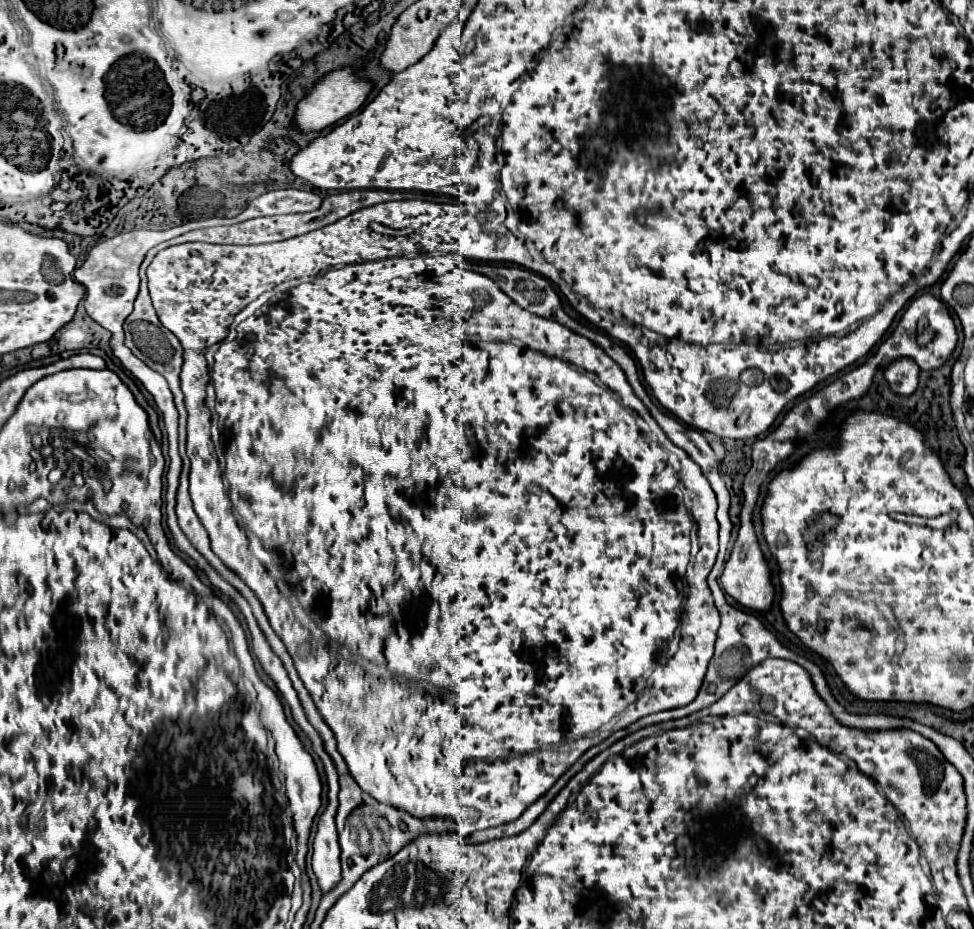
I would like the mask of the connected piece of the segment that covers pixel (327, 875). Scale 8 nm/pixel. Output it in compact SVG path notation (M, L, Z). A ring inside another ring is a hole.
M319 818L317 834L315 834L315 840L313 840L313 858L311 858L311 862L313 862L311 866L313 866L313 872L315 872L317 882L321 886L321 892L327 894L329 890L333 890L339 884L341 866L339 866L339 842L335 840L335 826L325 826L325 822L321 822L321 818Z

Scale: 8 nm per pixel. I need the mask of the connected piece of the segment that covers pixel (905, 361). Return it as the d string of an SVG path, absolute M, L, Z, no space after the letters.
M899 358L885 370L885 378L891 390L899 396L911 396L917 390L919 366L911 358Z

